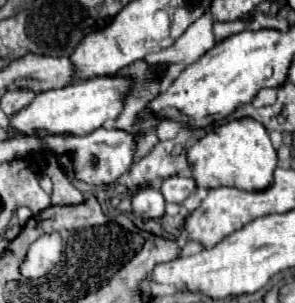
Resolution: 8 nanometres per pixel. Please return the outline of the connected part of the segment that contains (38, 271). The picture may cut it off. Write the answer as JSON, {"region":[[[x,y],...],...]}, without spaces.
{"region":[[[58,232],[44,234],[28,248],[24,262],[20,264],[20,272],[24,278],[30,280],[42,278],[62,262],[62,254],[64,254],[62,236]]]}

